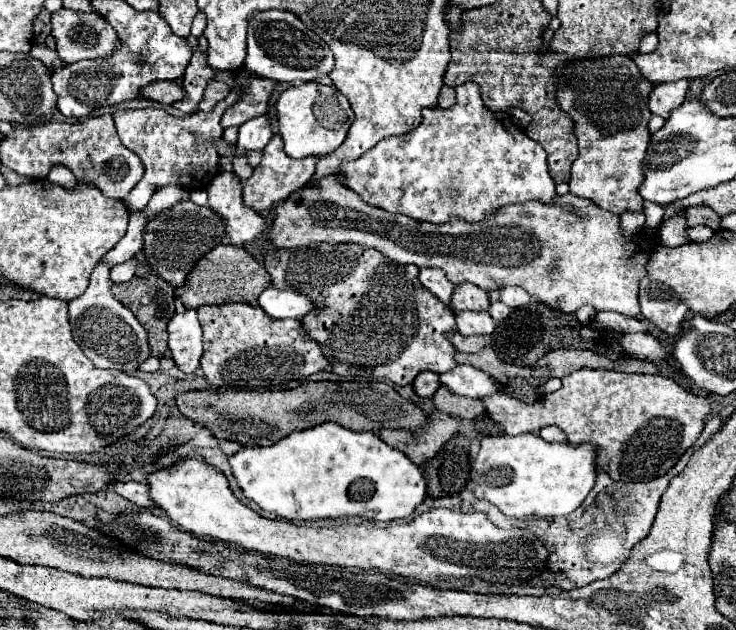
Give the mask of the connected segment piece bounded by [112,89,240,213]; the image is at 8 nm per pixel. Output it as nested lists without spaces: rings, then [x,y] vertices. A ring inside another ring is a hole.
[[[232,89],[230,95],[224,101],[220,101],[212,113],[194,111],[192,115],[186,117],[174,117],[164,109],[128,109],[128,111],[116,111],[112,115],[122,143],[142,159],[146,169],[142,181],[124,201],[128,211],[132,213],[142,211],[158,187],[176,183],[186,189],[196,189],[196,187],[206,187],[210,183],[210,179],[218,171],[218,157],[220,157],[214,147],[214,141],[220,139],[224,133],[218,121],[222,113],[230,105],[234,105],[238,95],[240,91]]]

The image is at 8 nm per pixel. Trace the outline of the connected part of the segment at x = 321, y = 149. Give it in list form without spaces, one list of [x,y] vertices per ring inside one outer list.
[[[308,81],[304,85],[288,87],[286,91],[282,91],[276,109],[278,109],[278,125],[280,125],[280,135],[284,139],[284,149],[294,159],[310,155],[322,157],[332,153],[344,143],[348,129],[354,121],[354,111],[350,109],[348,99],[340,95],[338,101],[336,87],[326,87],[316,81]]]

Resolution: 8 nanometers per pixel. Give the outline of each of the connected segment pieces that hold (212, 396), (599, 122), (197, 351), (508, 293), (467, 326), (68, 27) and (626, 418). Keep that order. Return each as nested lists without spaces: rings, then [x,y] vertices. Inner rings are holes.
[[[312,381],[288,391],[186,391],[176,395],[176,405],[184,417],[202,423],[216,439],[228,439],[240,445],[274,445],[294,431],[310,429],[326,421],[338,423],[350,431],[372,433],[384,427],[414,431],[428,421],[428,415],[420,407],[402,399],[392,385],[378,381]]]
[[[624,55],[574,61],[558,69],[556,79],[558,79],[558,103],[574,119],[574,125],[576,125],[574,133],[580,141],[578,143],[580,155],[572,165],[572,177],[568,181],[570,193],[576,197],[590,199],[598,207],[614,215],[622,215],[626,211],[642,213],[644,203],[638,193],[638,187],[642,183],[642,159],[650,143],[648,119],[652,113],[648,109],[646,99],[652,91],[652,83],[648,79],[642,79],[642,73],[638,71],[632,57],[624,57]]]
[[[194,309],[176,313],[168,321],[168,349],[180,371],[194,373],[200,367],[202,329]]]
[[[504,287],[504,289],[502,289],[502,297],[500,297],[500,301],[504,301],[506,305],[518,309],[518,307],[528,305],[530,295],[528,295],[528,291],[522,289],[522,287]]]
[[[460,311],[456,313],[456,327],[462,335],[486,335],[494,331],[494,321],[486,311]]]
[[[62,7],[60,11],[52,13],[50,25],[52,25],[52,37],[56,41],[56,53],[64,63],[106,57],[118,45],[116,31],[96,13],[80,13],[80,11],[72,11],[72,9]]]
[[[580,369],[562,379],[558,393],[540,397],[538,401],[526,405],[506,393],[494,393],[482,399],[486,413],[492,421],[500,423],[508,435],[518,433],[538,433],[542,427],[560,427],[572,445],[590,441],[598,447],[598,467],[606,471],[614,481],[652,481],[666,475],[686,449],[690,449],[704,429],[704,419],[710,413],[710,403],[704,397],[688,393],[672,379],[662,375],[636,375],[618,373],[606,369]]]

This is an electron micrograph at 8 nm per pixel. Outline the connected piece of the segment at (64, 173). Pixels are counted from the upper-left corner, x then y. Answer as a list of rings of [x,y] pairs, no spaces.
[[[54,167],[52,171],[50,171],[50,175],[48,175],[48,181],[50,183],[54,183],[54,185],[60,185],[60,187],[66,187],[66,189],[74,189],[76,187],[76,179],[74,179],[74,175],[72,175],[72,171],[70,169],[66,169],[66,167]]]

